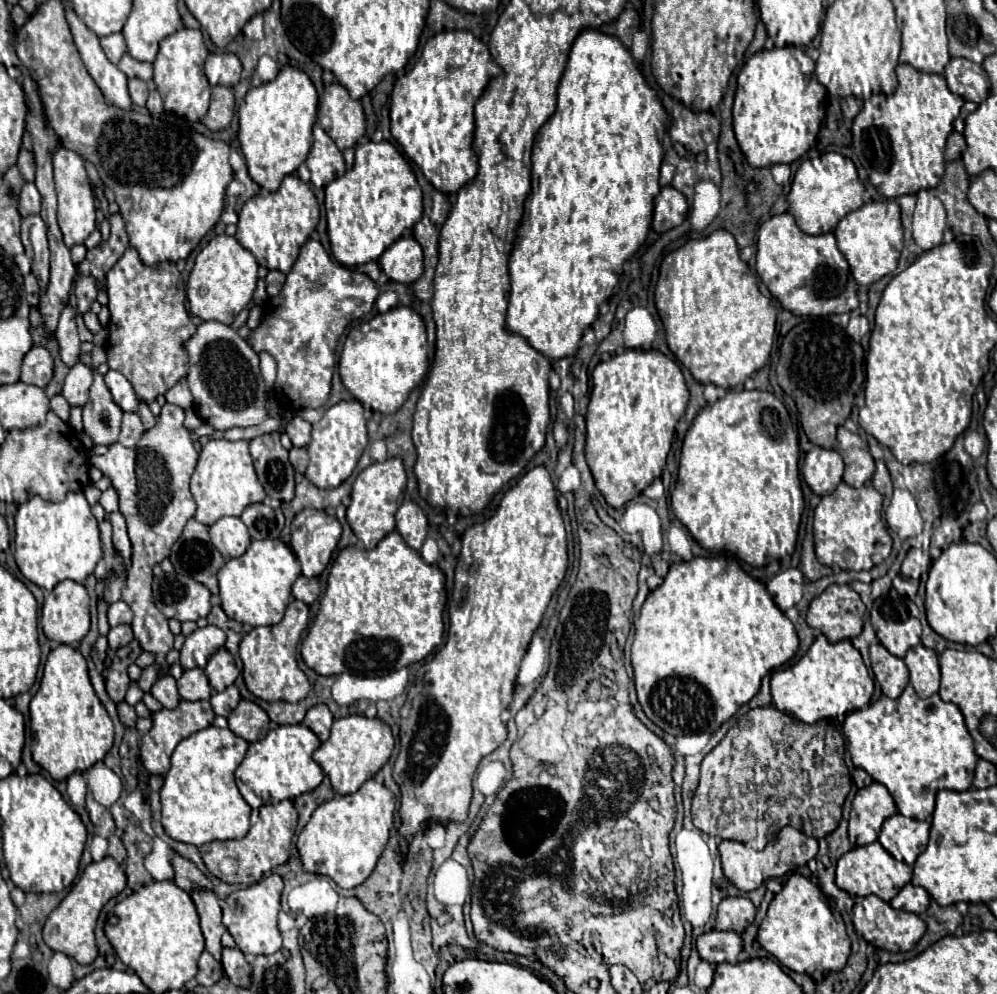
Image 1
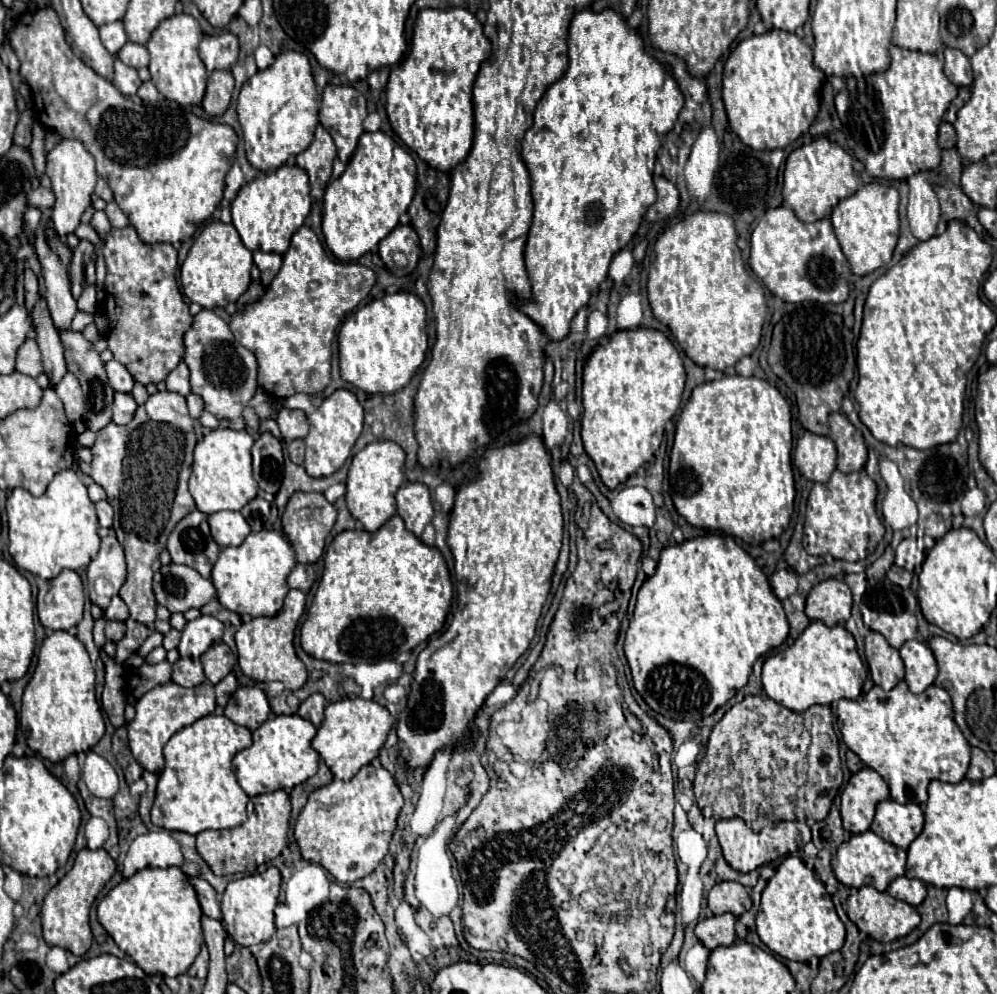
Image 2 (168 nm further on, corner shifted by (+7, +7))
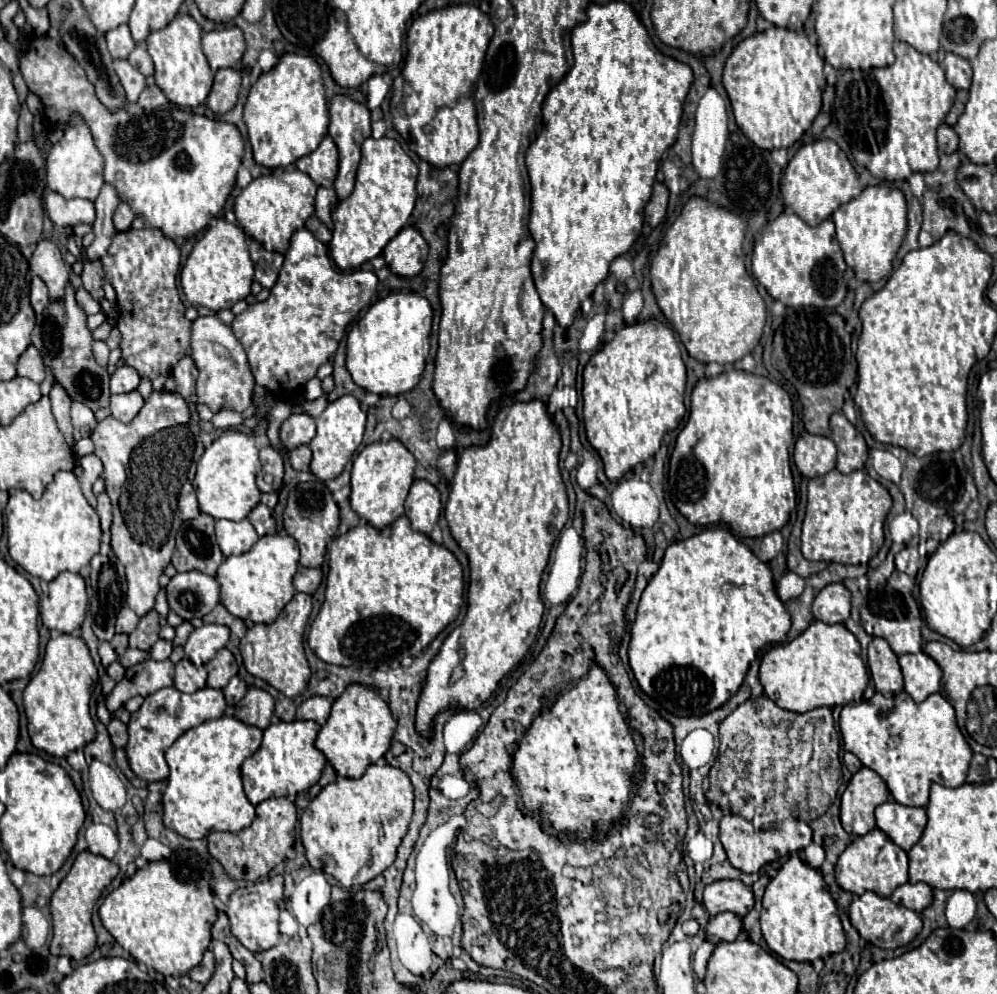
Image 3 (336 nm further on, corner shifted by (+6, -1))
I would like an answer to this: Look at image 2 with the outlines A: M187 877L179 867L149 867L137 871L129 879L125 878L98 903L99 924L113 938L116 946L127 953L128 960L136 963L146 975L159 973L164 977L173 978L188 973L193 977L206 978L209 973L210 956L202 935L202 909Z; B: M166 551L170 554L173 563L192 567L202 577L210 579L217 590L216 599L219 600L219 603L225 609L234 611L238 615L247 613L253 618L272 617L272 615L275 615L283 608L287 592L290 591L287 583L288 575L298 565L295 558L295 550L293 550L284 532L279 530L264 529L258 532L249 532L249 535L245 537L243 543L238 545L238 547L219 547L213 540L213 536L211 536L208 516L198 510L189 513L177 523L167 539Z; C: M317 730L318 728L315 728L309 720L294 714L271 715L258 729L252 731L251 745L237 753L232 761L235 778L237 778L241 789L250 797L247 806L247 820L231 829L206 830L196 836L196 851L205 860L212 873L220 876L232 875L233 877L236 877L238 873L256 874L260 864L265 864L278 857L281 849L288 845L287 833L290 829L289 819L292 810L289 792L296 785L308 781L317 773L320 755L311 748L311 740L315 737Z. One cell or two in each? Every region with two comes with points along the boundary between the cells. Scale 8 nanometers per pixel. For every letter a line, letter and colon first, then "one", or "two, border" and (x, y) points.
A: two, border (203, 943), (194, 958), (187, 972)
B: two, border (222, 548), (211, 567), (210, 578)
C: two, border (288, 793), (278, 788), (271, 792), (256, 794), (250, 798)

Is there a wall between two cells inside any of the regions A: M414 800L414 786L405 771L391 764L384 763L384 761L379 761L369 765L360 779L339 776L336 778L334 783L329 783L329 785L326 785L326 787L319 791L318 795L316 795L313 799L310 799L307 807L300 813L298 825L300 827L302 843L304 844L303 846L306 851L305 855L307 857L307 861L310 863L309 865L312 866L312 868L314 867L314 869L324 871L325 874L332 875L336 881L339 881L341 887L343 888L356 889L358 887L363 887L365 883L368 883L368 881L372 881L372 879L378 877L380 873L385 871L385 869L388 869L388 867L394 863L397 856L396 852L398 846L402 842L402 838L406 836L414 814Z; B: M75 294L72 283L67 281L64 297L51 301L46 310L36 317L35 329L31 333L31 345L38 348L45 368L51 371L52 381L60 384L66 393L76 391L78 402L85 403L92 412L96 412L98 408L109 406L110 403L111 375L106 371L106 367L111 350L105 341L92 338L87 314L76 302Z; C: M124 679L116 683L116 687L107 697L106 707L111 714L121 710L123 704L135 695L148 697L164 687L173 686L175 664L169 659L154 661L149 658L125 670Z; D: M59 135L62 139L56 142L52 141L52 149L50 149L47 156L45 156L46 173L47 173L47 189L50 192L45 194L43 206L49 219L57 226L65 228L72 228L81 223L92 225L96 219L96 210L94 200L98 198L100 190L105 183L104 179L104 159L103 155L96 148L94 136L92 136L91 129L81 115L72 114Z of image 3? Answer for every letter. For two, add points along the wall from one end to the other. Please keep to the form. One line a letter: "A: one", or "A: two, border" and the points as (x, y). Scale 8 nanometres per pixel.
A: one
B: two, border (95, 340), (92, 344), (93, 358), (105, 368)
C: one
D: two, border (50, 192), (58, 192), (66, 199), (81, 197), (93, 200)

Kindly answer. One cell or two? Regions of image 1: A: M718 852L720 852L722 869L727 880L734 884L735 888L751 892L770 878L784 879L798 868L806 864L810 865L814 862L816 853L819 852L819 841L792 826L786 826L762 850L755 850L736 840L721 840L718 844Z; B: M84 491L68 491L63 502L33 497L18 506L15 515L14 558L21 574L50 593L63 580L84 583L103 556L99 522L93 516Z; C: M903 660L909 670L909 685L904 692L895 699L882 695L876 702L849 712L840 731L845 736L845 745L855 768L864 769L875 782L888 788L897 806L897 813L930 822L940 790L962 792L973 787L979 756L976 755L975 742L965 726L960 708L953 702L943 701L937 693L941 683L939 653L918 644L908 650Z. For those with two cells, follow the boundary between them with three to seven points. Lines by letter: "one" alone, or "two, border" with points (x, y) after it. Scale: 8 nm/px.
A: one
B: one
C: two, border (909, 685), (922, 698), (928, 697), (932, 693), (937, 693)

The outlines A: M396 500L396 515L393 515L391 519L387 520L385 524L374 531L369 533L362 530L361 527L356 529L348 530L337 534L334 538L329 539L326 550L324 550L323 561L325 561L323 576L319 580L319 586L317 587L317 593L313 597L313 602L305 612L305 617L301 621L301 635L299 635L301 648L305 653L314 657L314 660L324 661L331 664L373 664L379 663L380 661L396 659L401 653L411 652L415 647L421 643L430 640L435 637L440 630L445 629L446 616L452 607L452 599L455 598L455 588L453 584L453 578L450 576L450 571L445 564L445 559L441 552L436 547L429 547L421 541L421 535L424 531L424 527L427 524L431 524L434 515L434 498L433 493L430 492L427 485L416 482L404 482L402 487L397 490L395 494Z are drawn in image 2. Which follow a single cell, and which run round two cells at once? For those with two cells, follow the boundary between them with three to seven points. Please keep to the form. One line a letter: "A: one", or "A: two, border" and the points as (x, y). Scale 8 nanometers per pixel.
A: two, border (396, 515), (400, 517), (404, 526), (419, 538)

